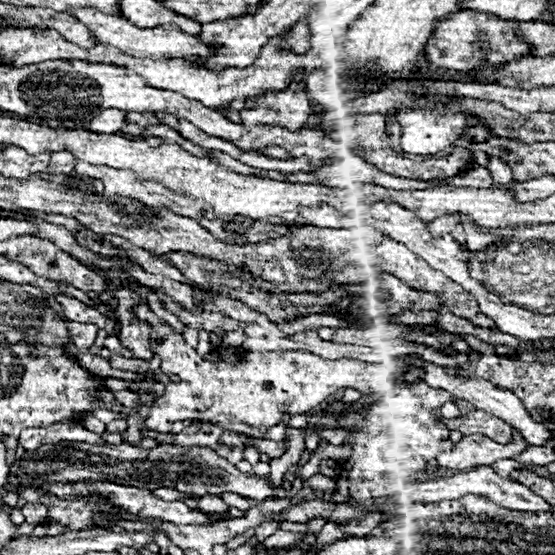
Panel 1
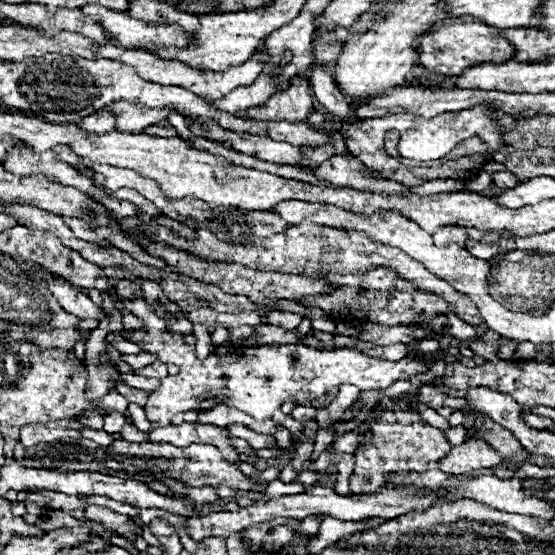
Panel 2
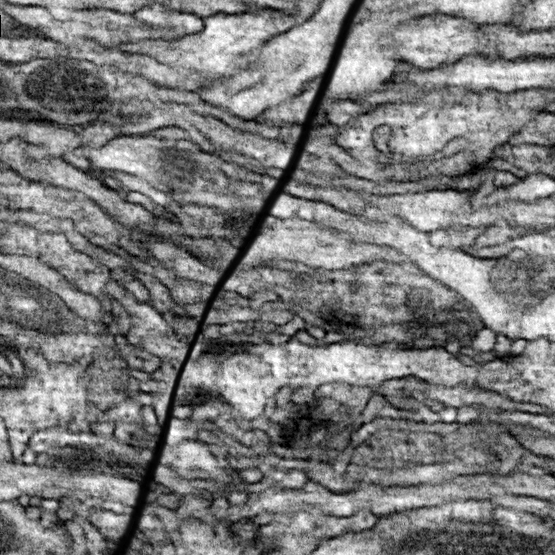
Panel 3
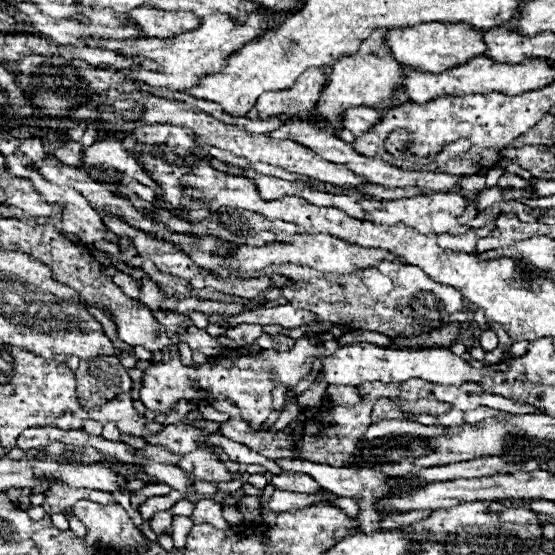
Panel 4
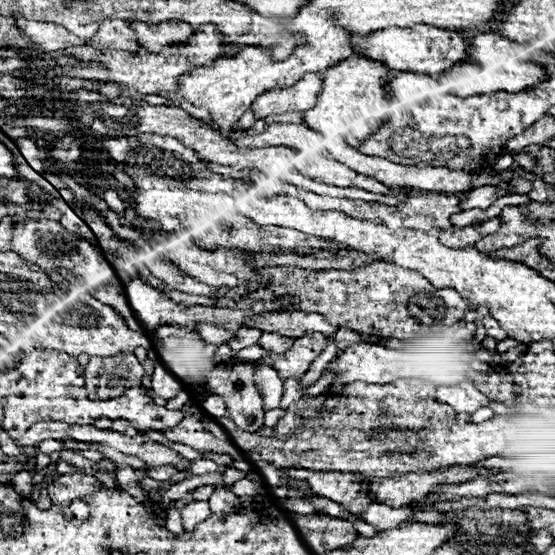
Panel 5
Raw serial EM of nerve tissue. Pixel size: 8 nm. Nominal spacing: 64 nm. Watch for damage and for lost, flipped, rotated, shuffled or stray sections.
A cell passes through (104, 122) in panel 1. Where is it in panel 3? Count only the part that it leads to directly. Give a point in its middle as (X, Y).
(99, 134)

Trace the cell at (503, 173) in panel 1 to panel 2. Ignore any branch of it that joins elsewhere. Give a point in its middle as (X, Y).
(503, 179)

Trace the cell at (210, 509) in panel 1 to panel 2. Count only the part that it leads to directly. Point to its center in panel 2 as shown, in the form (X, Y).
(206, 496)

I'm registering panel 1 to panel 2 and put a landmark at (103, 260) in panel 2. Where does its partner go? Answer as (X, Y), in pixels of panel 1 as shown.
(104, 265)

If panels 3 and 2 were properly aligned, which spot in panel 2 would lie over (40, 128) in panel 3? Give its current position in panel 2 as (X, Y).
(32, 125)

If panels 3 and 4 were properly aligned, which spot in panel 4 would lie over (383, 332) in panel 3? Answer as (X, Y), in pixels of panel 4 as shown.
(389, 335)

